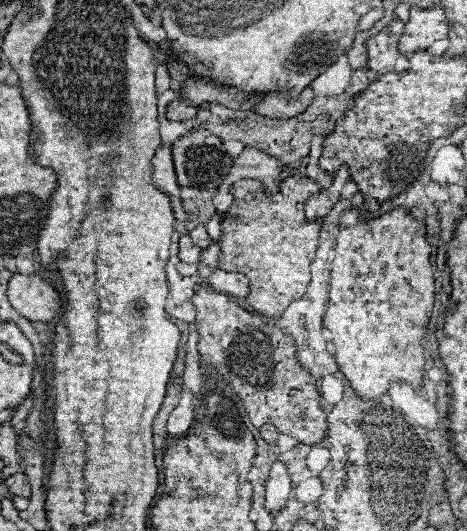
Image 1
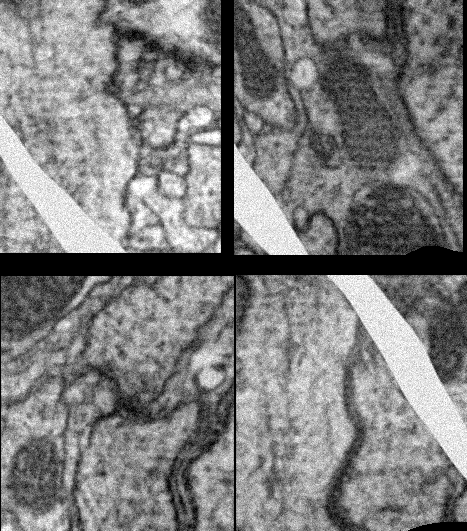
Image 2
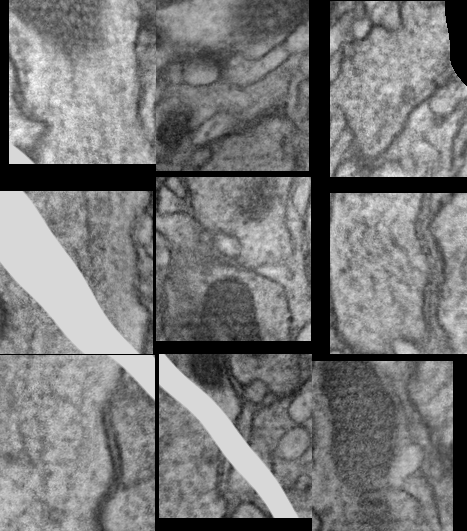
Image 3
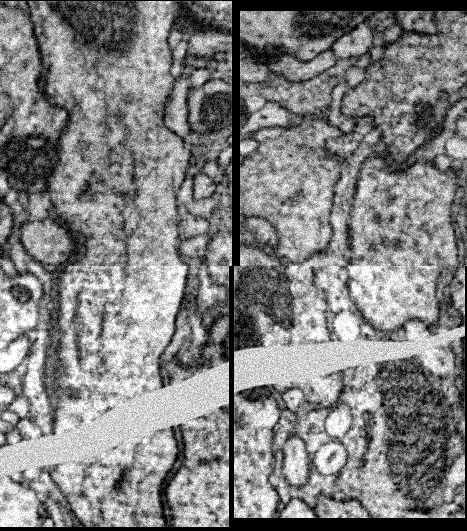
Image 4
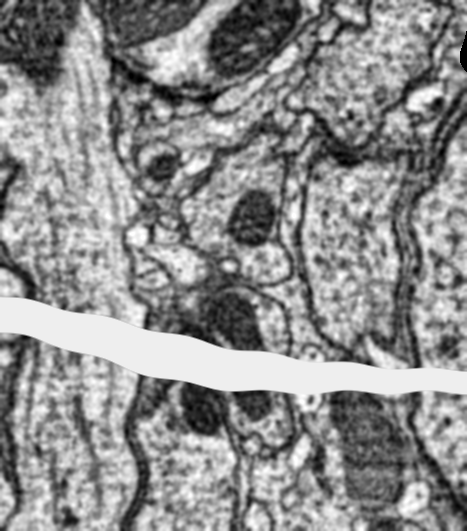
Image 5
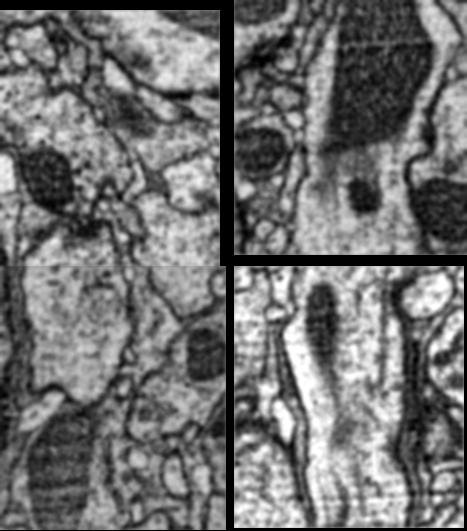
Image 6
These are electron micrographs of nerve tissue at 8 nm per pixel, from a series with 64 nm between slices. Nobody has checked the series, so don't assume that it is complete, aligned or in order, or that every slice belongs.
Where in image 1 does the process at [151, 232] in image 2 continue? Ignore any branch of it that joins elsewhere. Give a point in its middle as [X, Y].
[186, 313]

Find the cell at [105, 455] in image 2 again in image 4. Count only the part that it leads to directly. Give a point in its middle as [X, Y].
[405, 250]

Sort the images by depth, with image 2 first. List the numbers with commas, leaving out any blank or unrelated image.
2, 5, 3, 4, 1, 6

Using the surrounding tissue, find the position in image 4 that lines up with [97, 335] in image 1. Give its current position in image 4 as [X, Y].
[109, 274]

